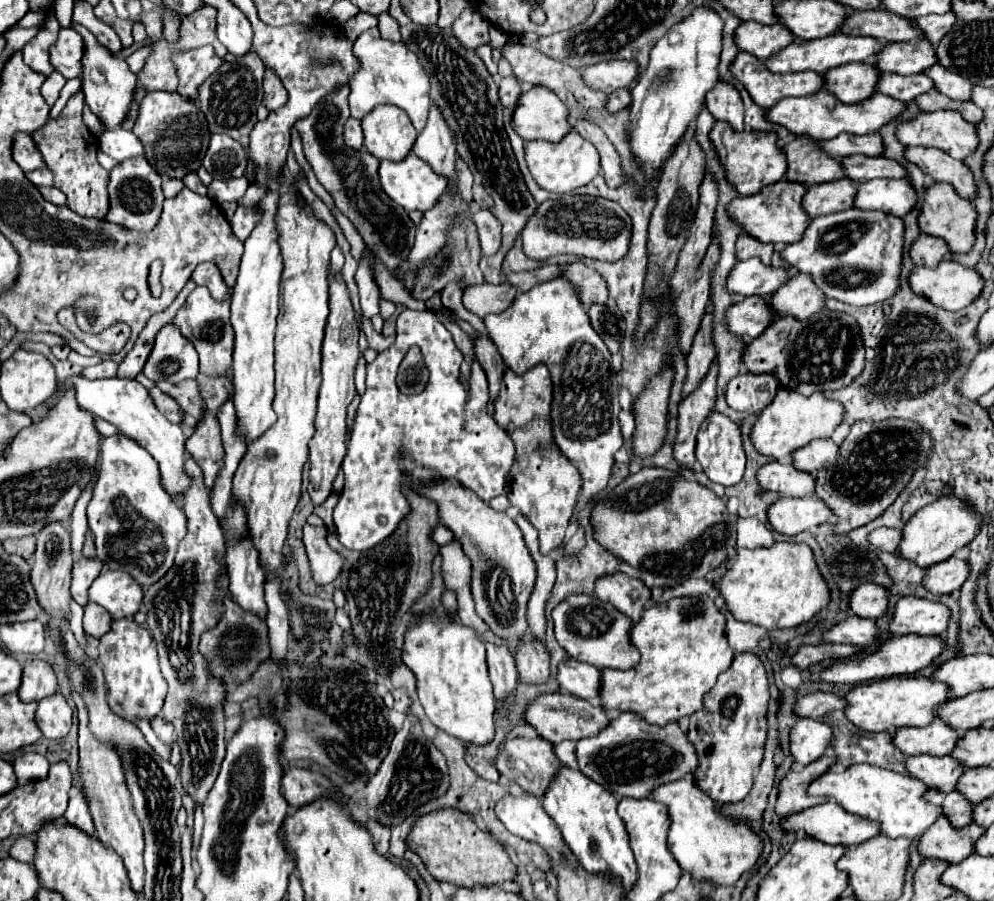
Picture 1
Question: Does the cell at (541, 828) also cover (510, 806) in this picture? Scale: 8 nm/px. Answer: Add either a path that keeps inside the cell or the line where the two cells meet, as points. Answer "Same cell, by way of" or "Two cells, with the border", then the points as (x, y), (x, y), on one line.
Same cell, by way of (524, 816)

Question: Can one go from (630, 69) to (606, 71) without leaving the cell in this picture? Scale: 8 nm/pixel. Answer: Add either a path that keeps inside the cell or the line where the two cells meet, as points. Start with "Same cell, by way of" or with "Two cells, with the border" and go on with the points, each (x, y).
Same cell, by way of (618, 71)

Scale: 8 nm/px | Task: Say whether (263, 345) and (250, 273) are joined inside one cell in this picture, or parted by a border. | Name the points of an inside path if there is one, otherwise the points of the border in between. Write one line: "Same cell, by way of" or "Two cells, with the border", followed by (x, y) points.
Same cell, by way of (253, 309)

